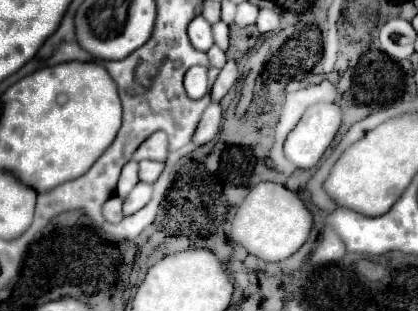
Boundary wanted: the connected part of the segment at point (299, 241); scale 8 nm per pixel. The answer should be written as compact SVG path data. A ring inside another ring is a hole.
M259 182L237 208L231 240L239 242L247 248L249 254L265 262L281 262L295 254L307 242L311 228L313 214L307 210L305 202L299 198L297 192L287 190L283 184L277 182Z

